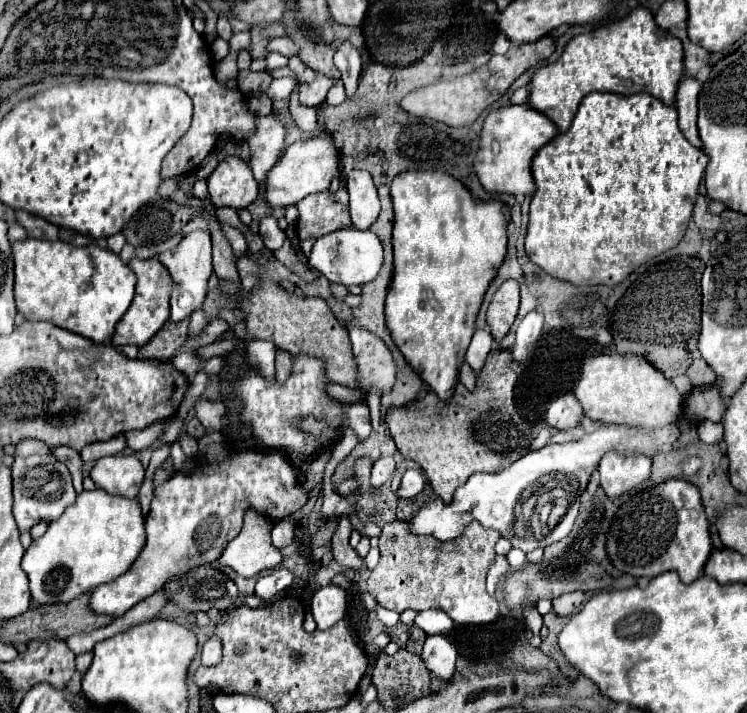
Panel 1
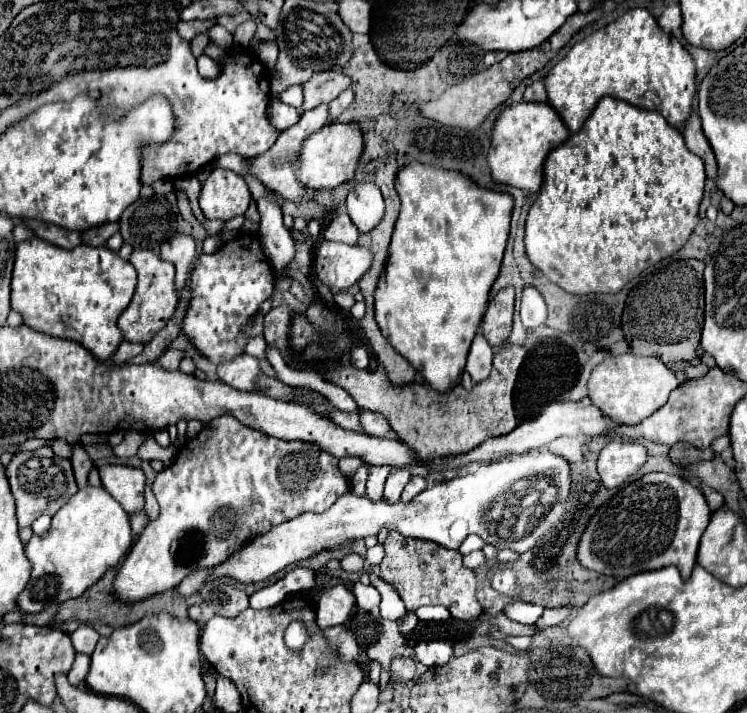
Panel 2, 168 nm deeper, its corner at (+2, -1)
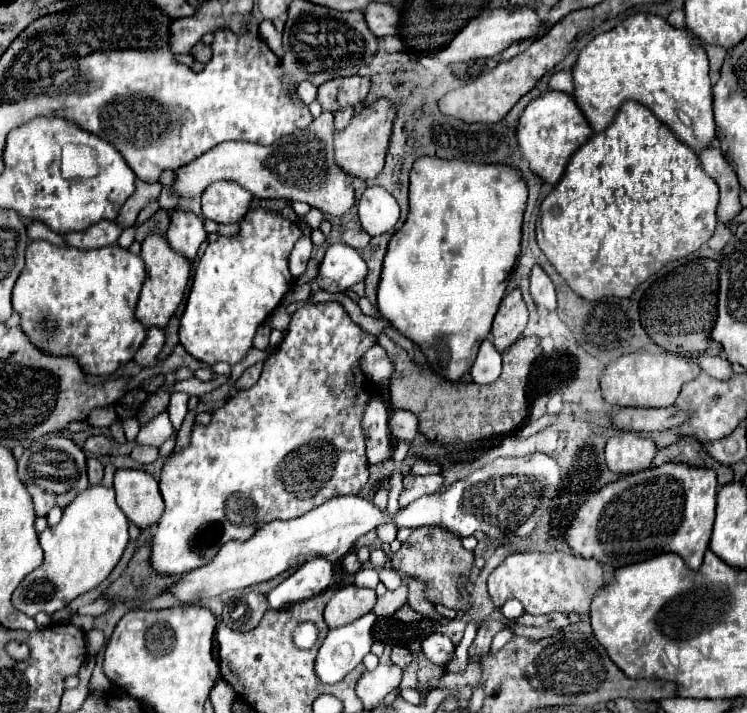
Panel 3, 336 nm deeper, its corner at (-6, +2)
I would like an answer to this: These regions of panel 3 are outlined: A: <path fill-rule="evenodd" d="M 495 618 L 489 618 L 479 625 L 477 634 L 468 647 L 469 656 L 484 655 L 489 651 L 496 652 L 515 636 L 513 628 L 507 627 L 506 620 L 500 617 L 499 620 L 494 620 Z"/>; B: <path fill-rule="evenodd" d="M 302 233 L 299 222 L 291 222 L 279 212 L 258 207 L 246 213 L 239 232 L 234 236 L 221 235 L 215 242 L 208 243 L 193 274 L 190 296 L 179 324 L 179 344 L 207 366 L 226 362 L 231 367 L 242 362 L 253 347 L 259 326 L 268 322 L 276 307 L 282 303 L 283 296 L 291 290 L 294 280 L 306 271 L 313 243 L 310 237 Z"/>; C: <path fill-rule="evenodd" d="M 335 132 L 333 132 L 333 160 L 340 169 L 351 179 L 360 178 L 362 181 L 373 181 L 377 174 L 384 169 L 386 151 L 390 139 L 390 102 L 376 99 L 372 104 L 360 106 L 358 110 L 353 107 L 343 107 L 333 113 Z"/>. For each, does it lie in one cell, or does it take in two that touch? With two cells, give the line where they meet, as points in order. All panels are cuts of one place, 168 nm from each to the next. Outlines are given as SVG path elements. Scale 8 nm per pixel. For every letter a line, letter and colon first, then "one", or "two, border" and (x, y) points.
A: two, border (506, 627), (503, 627), (491, 639), (491, 650)
B: two, border (301, 234), (293, 243), (287, 259), (289, 271), (294, 279)
C: two, border (356, 110), (345, 126), (335, 129)

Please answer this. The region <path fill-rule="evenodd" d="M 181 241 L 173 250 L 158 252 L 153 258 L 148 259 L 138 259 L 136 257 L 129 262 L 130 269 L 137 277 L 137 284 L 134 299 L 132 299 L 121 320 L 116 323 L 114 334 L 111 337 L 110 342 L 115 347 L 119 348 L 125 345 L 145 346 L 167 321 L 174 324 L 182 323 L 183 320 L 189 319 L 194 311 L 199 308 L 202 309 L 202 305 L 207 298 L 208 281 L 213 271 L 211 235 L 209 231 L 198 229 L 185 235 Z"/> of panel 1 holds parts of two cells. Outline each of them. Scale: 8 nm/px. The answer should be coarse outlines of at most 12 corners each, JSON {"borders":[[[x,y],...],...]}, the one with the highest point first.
{"borders":[[[209,231],[157,253],[173,280],[168,321],[202,309],[213,271]],[[157,255],[136,257],[134,299],[111,344],[145,346],[169,318],[173,280]]]}

